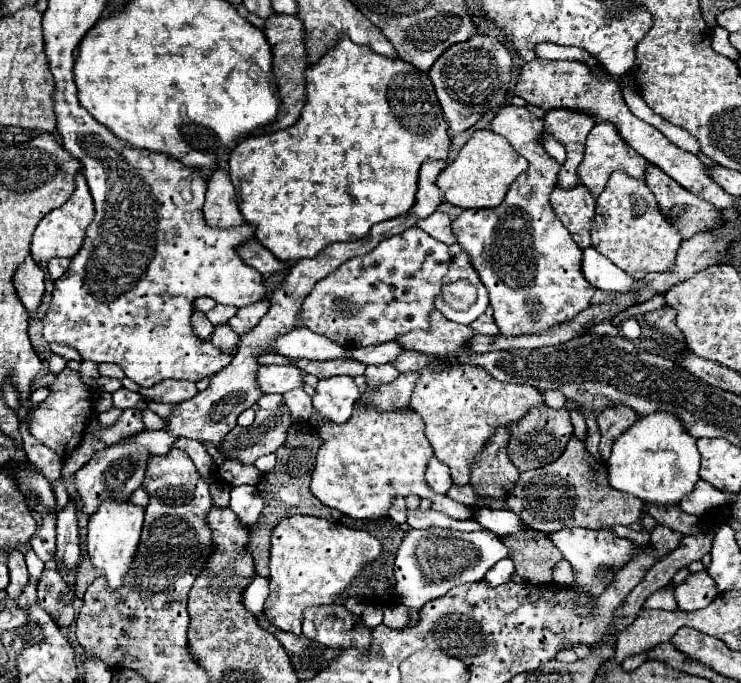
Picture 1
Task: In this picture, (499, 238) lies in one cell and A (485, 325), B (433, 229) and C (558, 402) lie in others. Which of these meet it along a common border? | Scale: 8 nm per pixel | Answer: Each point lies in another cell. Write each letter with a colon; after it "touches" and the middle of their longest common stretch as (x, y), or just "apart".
A: touches (494, 320)
B: touches (454, 230)
C: apart

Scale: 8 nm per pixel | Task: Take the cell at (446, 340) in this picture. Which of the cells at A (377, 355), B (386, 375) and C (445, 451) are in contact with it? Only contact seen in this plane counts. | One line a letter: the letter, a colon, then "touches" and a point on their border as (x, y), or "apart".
A: touches (401, 344)
B: apart
C: touches (421, 353)

